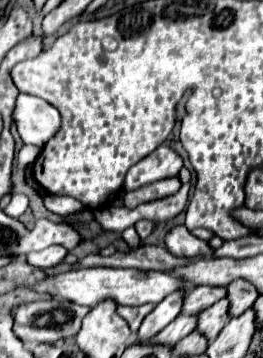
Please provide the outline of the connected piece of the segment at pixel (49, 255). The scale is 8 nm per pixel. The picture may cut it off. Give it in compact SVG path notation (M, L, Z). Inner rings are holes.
M52 244L50 248L38 252L36 256L34 254L28 254L28 262L38 266L38 268L46 268L46 266L54 266L54 264L60 264L66 256L66 248L60 246L60 244Z

